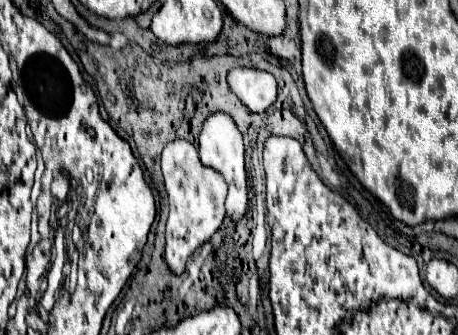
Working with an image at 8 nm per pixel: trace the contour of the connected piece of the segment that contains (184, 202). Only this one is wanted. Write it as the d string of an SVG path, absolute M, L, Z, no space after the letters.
M173 140L163 148L161 170L169 198L165 262L175 274L183 274L189 256L201 244L205 244L225 220L225 182L221 180L219 172L213 172L211 168L205 168L201 164L197 148L187 140Z

